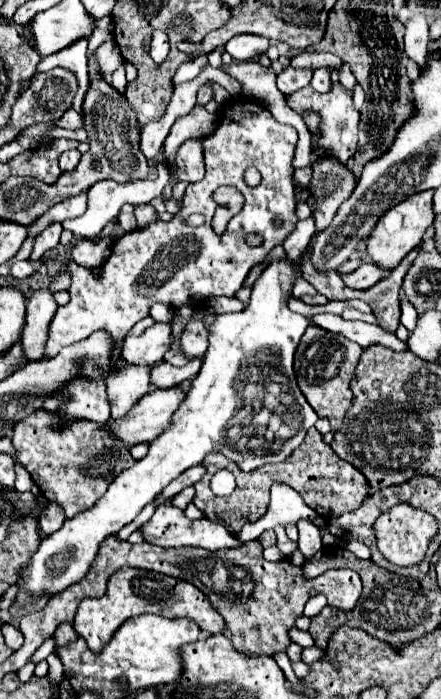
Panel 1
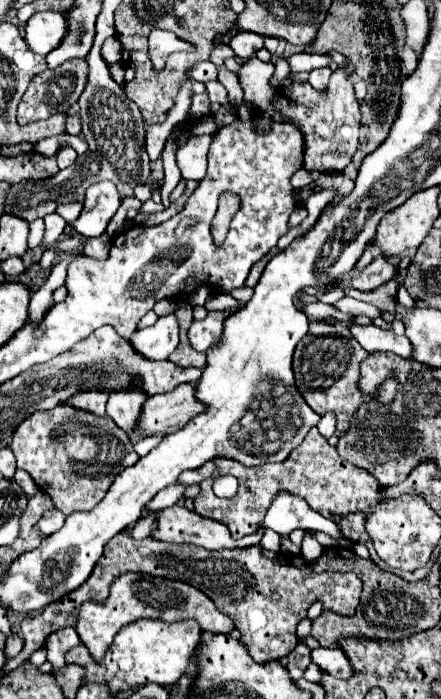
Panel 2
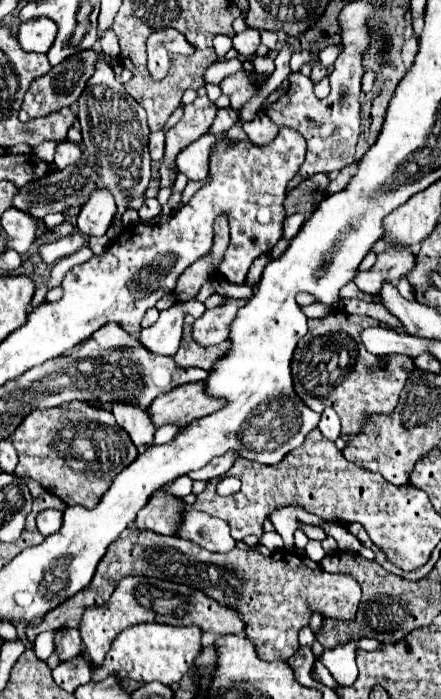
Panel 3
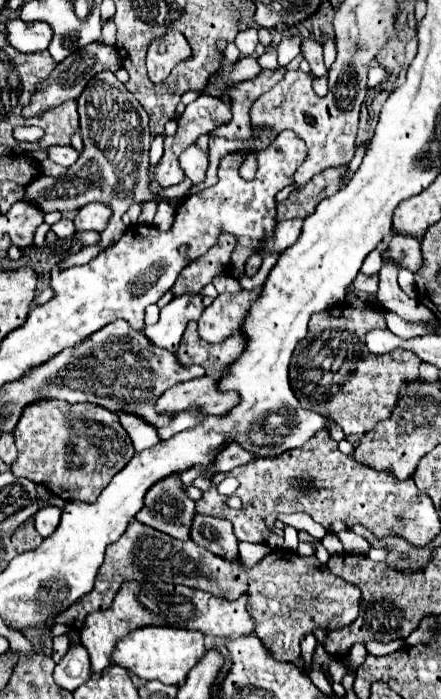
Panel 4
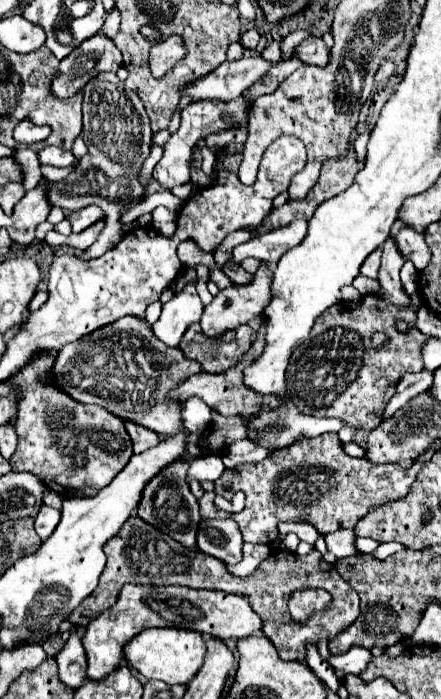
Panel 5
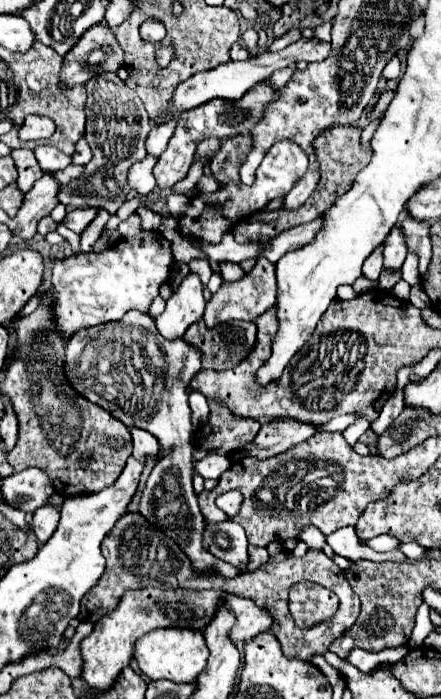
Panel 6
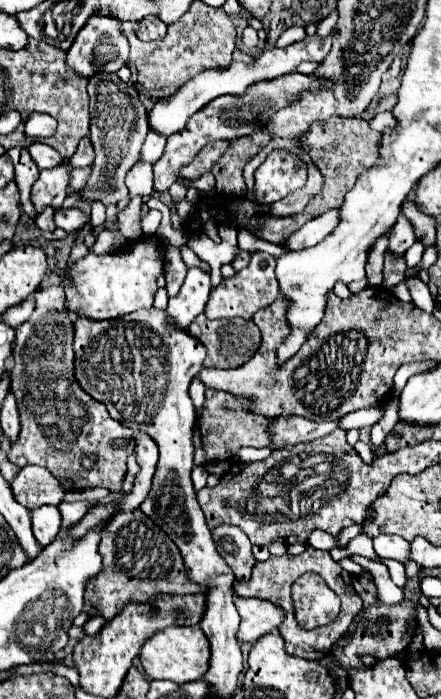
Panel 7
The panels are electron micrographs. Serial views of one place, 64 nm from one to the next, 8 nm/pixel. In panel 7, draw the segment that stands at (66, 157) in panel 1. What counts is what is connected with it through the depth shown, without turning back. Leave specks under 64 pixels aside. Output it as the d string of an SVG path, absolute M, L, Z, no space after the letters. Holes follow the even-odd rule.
M32 142L26 150L30 152L30 156L38 168L54 168L56 164L64 162L64 158L44 142Z

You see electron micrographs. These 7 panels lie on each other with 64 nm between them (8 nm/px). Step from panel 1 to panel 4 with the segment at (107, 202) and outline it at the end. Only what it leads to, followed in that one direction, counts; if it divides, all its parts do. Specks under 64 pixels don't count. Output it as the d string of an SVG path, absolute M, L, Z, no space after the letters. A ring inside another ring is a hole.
M92 202L84 208L80 208L76 218L74 218L76 232L80 232L80 230L98 230L98 232L102 232L108 224L110 214L112 212L110 212L108 204L100 204L100 202Z

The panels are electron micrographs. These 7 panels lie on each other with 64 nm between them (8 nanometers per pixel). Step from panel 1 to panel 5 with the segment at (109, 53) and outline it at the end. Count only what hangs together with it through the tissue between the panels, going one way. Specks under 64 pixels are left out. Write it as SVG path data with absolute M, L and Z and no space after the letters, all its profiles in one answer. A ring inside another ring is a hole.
M110 10L110 12L106 14L102 32L104 32L108 38L114 38L116 32L118 32L118 26L120 26L120 10Z

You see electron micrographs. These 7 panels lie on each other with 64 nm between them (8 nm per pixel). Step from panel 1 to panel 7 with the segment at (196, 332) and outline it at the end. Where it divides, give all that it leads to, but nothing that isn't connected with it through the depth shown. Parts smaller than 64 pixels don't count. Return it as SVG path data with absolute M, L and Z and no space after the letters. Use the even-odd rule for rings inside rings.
M252 252L252 260L246 268L242 268L240 272L236 272L232 278L224 278L214 290L212 296L206 304L204 314L208 318L234 318L234 316L242 316L242 318L252 318L252 314L260 308L270 306L278 294L278 280L274 274L276 268L276 258L266 254L266 252Z

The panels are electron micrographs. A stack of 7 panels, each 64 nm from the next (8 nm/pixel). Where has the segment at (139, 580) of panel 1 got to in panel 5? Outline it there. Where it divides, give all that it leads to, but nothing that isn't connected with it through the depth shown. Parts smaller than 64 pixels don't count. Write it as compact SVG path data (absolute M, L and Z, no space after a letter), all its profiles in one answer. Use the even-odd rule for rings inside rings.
M126 584L118 596L118 602L98 618L90 620L86 628L82 638L82 646L88 658L86 678L92 682L104 680L110 672L124 664L124 646L136 636L136 632L160 626L196 630L222 640L242 640L246 636L258 634L262 630L262 620L252 610L248 600L236 594L220 590L192 590L184 586Z

